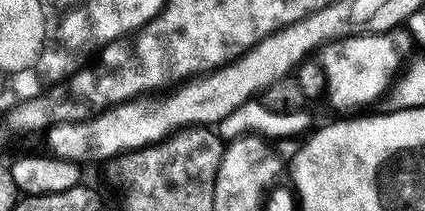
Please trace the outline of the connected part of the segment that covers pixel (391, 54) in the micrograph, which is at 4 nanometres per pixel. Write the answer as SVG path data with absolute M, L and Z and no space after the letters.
M358 35L328 43L321 51L321 62L327 78L325 99L339 113L347 113L350 107L363 107L374 99L382 100L392 90L399 69L399 47L386 35Z

